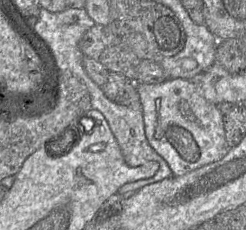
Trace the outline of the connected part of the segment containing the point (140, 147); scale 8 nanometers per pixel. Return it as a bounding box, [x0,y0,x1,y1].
[81,77,172,196]

